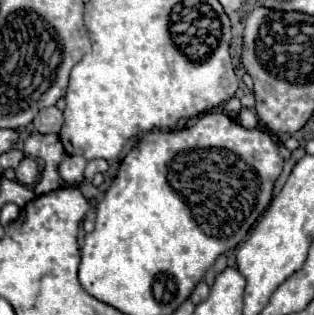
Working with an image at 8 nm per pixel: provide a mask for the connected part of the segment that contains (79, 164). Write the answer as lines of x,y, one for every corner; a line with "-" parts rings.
66,156
62,162
60,162
60,176
68,182
78,182
82,178
82,172
84,172
84,166
86,166
86,160
82,156

